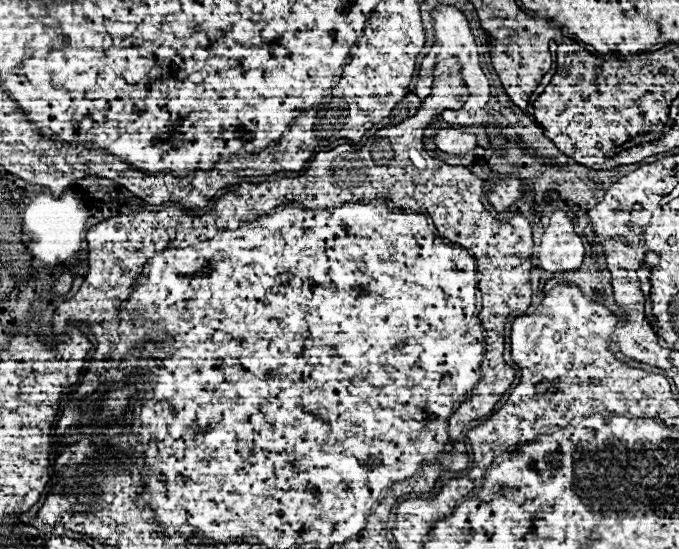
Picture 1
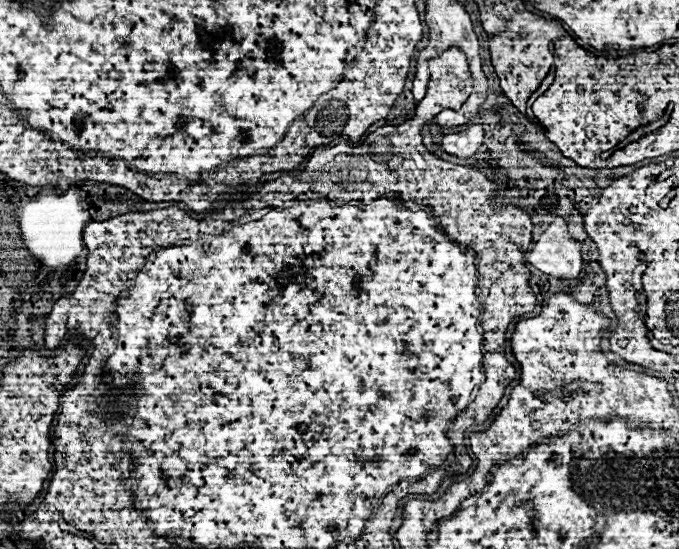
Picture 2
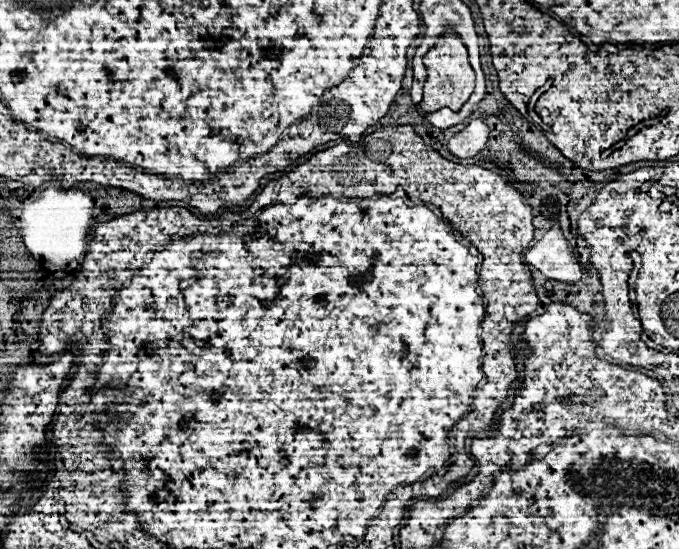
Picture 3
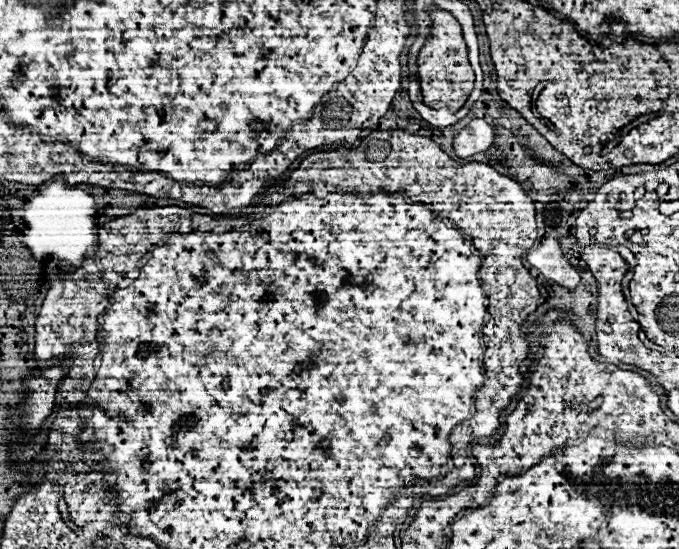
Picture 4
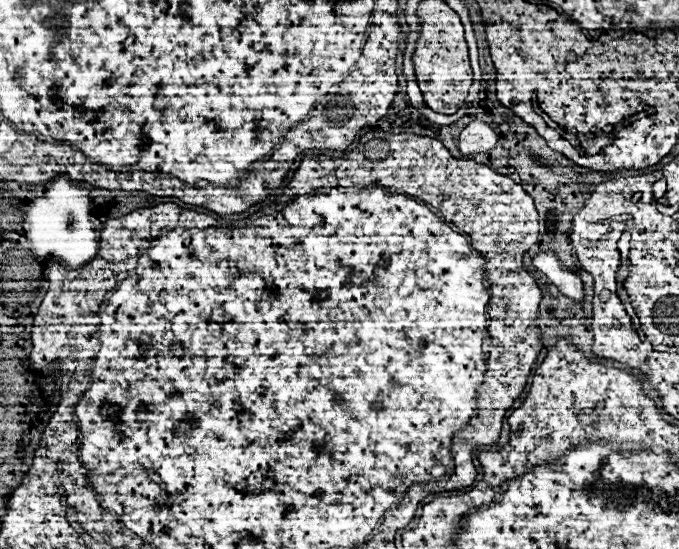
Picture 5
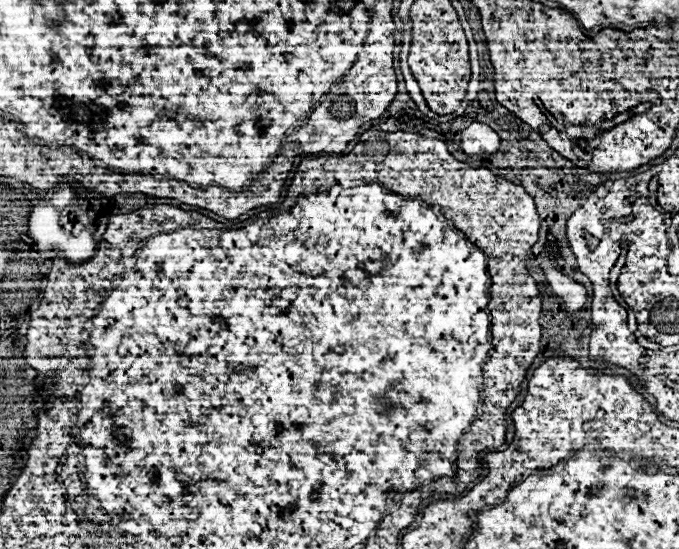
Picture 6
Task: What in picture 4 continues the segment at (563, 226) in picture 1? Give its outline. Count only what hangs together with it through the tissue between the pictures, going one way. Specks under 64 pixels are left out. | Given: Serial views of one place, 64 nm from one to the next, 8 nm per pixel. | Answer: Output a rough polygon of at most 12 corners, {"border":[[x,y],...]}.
{"border":[[546,236],[526,258],[546,278],[574,290],[580,272],[560,236]]}

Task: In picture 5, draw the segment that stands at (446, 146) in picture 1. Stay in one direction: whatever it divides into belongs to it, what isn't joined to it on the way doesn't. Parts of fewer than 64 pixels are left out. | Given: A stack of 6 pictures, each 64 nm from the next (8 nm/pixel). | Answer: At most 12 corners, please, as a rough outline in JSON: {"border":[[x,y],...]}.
{"border":[[474,120],[460,132],[464,156],[492,150],[498,136],[486,122]]}

